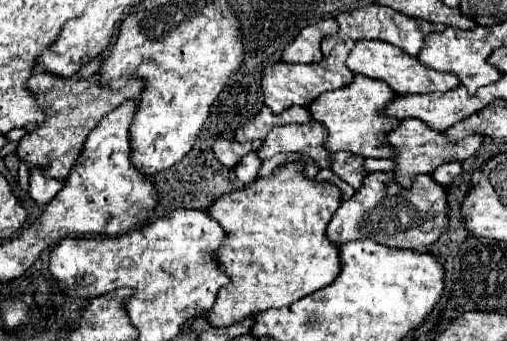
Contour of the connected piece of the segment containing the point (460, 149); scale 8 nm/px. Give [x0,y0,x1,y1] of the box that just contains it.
[388,119,482,189]

